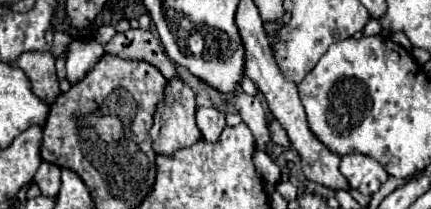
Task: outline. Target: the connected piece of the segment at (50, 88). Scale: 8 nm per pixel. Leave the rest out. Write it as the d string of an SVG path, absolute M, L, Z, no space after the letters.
M28 51L18 57L18 67L28 75L32 91L46 103L52 103L58 95L58 77L56 77L56 59L50 51Z

